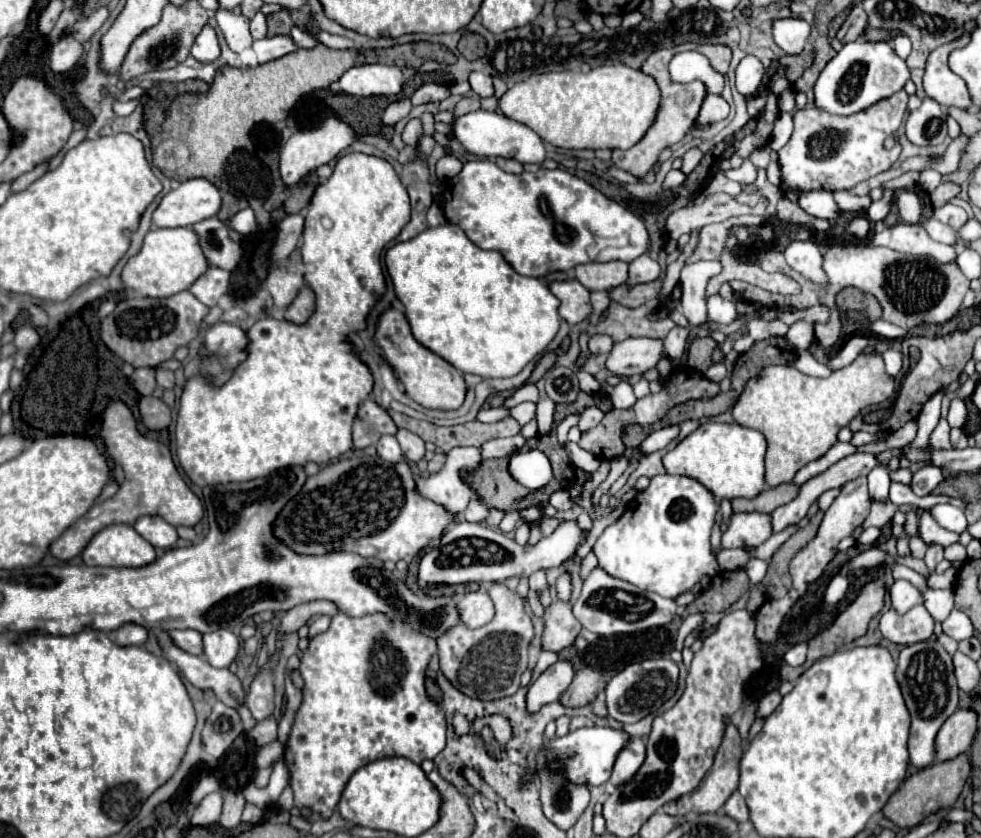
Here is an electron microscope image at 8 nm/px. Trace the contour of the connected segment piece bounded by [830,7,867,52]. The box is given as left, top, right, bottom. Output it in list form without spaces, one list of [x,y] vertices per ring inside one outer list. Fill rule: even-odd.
[[[853,7],[846,21],[841,25],[841,29],[837,31],[836,36],[830,41],[832,48],[839,52],[843,45],[848,42],[855,41],[867,27],[867,17],[863,13],[861,7]]]

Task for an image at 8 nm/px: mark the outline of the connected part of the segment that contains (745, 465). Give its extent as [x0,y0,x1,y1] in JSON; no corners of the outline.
[663,421,765,501]

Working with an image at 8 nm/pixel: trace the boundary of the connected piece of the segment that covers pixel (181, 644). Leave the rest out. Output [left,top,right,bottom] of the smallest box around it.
[167,629,203,655]

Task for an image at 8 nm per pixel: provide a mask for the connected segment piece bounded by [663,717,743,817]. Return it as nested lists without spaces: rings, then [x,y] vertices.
[[[725,717],[725,735],[723,735],[723,741],[721,741],[721,745],[719,745],[719,749],[717,749],[713,767],[709,769],[709,773],[703,777],[701,785],[699,785],[693,793],[689,793],[689,795],[685,795],[685,797],[681,797],[681,799],[677,799],[677,801],[667,803],[667,805],[663,807],[663,811],[665,811],[667,815],[679,815],[679,817],[687,815],[689,811],[693,811],[693,813],[715,813],[715,811],[719,811],[719,809],[723,807],[723,803],[727,801],[727,797],[729,797],[729,795],[737,789],[737,785],[739,785],[739,761],[741,761],[741,757],[743,757],[741,737],[739,737],[739,733],[737,733],[737,727],[731,723],[731,719]]]

